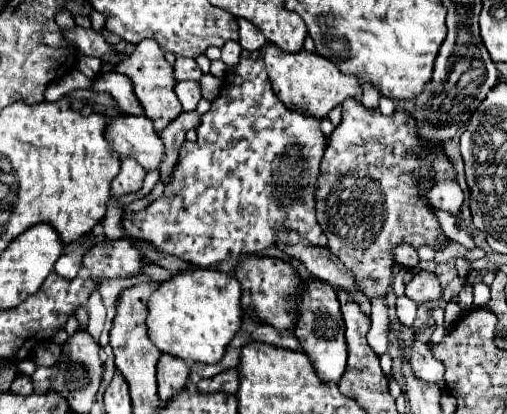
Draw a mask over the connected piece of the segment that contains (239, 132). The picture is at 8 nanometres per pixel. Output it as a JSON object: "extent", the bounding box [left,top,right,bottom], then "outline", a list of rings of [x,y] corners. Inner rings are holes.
{"extent":[83,58,327,282],"outline":[[[241,58],[235,68],[227,70],[221,94],[211,102],[211,110],[203,114],[197,134],[197,142],[185,142],[181,146],[179,162],[163,196],[143,210],[123,216],[127,238],[117,242],[99,242],[85,254],[83,264],[91,270],[95,280],[101,282],[103,278],[129,276],[139,270],[143,254],[129,242],[129,238],[147,240],[155,244],[155,248],[179,256],[199,268],[211,268],[217,262],[271,248],[275,246],[279,230],[293,230],[299,236],[305,236],[313,246],[327,246],[327,236],[323,236],[315,216],[315,188],[323,152],[327,150],[321,120],[317,116],[289,110],[275,96],[263,58]]]}

